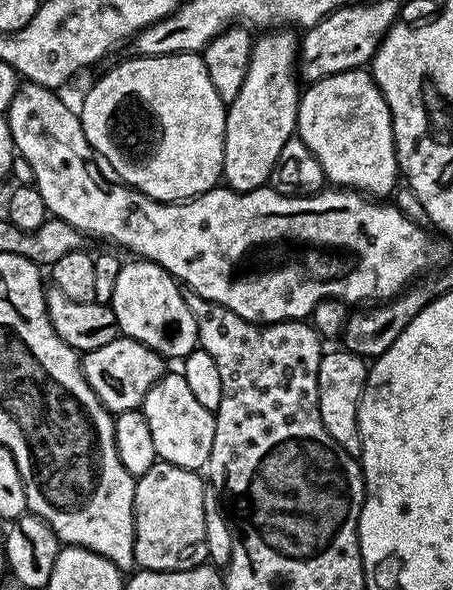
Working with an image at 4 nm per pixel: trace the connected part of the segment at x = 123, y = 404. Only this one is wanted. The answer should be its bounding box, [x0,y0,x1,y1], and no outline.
[81,336,168,415]

